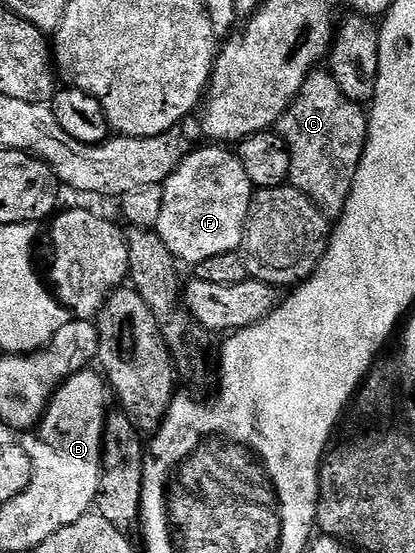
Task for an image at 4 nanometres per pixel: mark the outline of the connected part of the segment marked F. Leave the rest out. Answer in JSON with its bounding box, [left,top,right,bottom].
[156,144,255,265]

